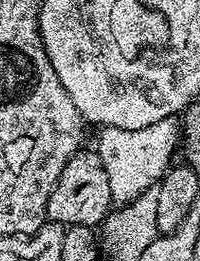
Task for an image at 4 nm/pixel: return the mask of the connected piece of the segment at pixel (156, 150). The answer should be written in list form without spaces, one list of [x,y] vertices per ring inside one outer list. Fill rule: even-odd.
[[[176,117],[161,118],[153,126],[141,130],[121,130],[120,128],[100,127],[97,151],[105,174],[109,174],[109,190],[116,205],[129,204],[142,192],[156,187],[167,169],[172,167],[174,156],[181,144],[181,124]]]

